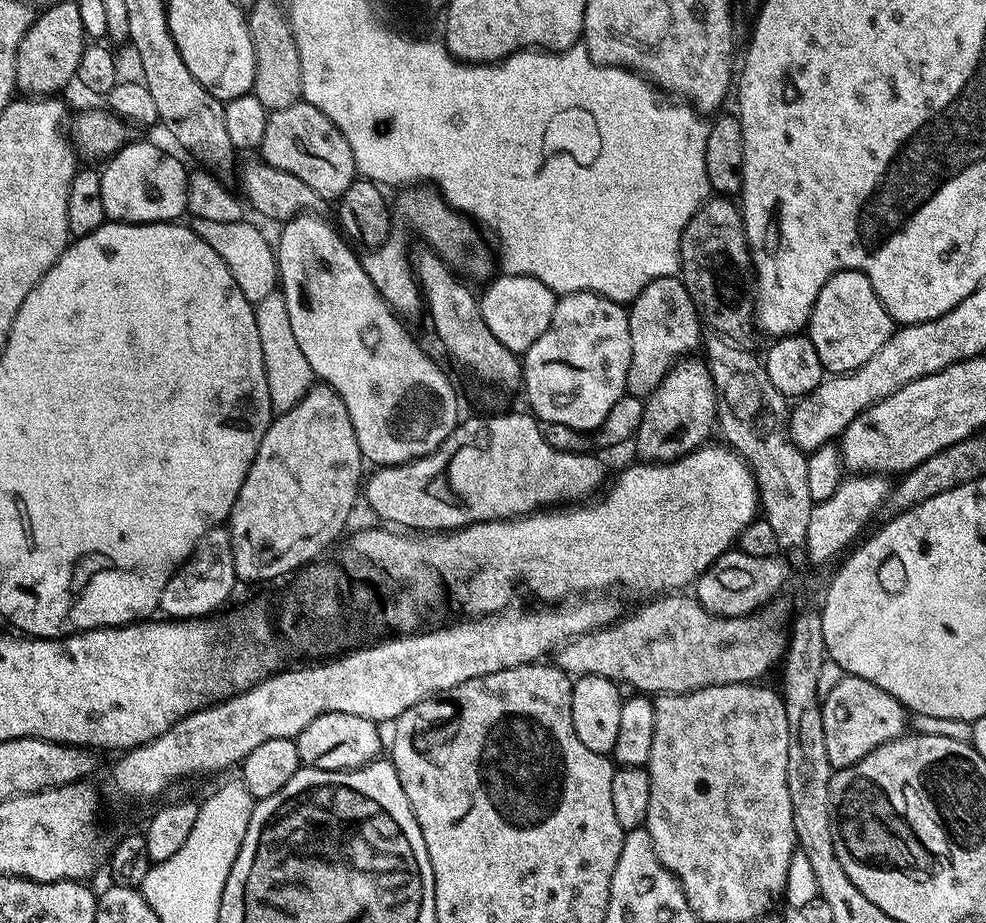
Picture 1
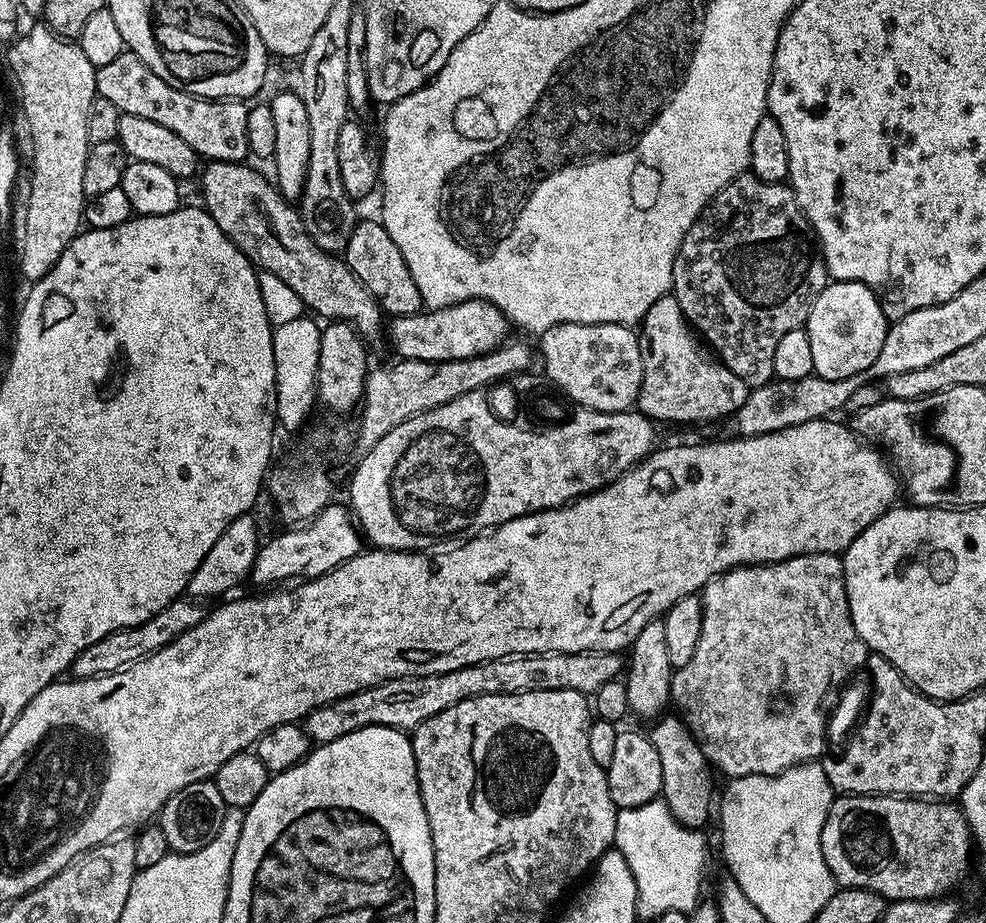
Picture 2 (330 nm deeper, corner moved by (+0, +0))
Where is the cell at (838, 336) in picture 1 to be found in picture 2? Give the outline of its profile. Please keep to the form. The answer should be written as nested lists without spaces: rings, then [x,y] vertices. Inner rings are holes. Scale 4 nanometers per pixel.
[[[853,280],[829,282],[818,294],[808,315],[806,331],[814,353],[813,373],[824,379],[848,379],[871,366],[878,357],[890,321],[884,315],[880,297],[866,284]]]

